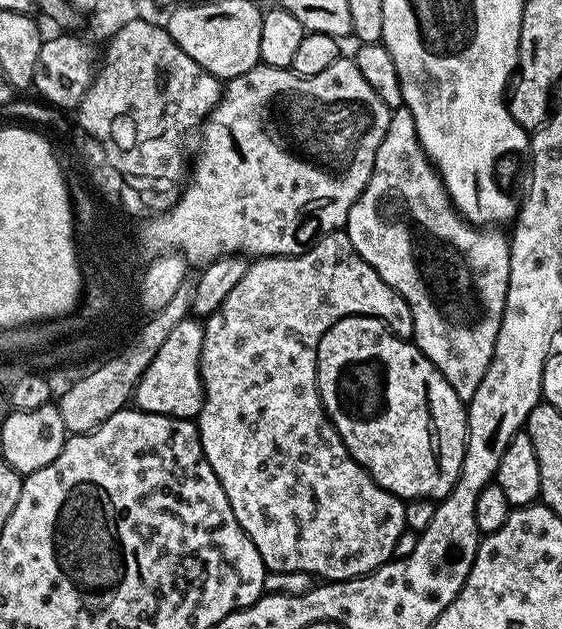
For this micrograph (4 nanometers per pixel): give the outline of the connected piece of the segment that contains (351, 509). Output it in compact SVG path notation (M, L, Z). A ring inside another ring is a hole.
M340 229L329 233L324 239L319 239L311 248L300 255L272 255L270 257L259 257L248 266L245 277L241 277L241 281L237 281L237 286L229 293L229 297L225 297L222 303L212 315L206 316L205 326L203 328L203 359L199 363L199 373L203 376L203 408L200 409L197 416L197 426L199 428L199 440L201 441L201 449L205 453L207 463L213 469L215 476L221 481L221 485L225 489L225 497L229 497L229 505L233 509L233 513L237 517L237 521L241 525L241 529L245 529L245 533L249 537L249 541L253 541L253 545L257 545L257 553L261 553L261 561L267 567L268 571L296 571L297 573L309 573L312 577L319 581L338 581L340 579L357 579L361 575L369 575L376 571L378 567L382 567L395 554L395 546L397 545L397 537L401 537L407 526L405 521L405 503L393 493L389 493L385 489L381 489L381 485L377 485L377 481L373 481L373 477L367 470L358 463L354 457L347 451L347 446L341 441L341 437L337 433L335 426L329 422L327 410L323 408L323 402L319 396L319 386L317 385L317 349L321 337L334 325L337 320L344 319L350 315L370 315L373 319L384 320L390 330L396 332L401 339L410 340L415 334L415 326L413 325L413 313L407 302L393 290L393 288L376 273L371 266L353 249L353 241L349 241L346 230Z

